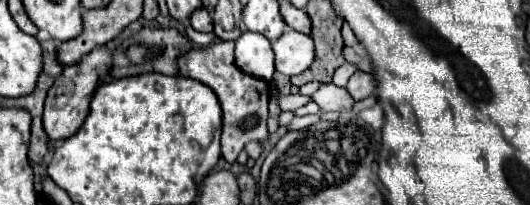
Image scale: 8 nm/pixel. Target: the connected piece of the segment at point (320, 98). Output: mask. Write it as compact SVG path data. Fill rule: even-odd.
M320 84L320 88L310 96L312 102L320 106L320 110L336 110L336 112L350 112L354 106L352 98L348 98L344 88L338 88L334 84Z

